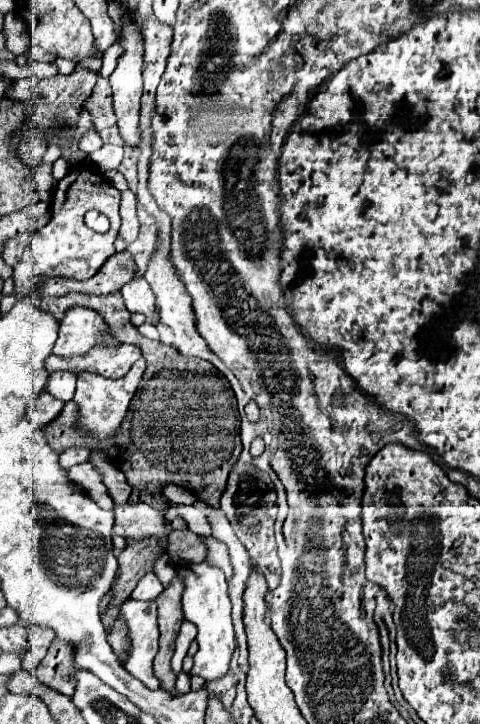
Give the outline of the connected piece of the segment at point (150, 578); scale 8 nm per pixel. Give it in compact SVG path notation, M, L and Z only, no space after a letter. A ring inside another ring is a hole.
M148 572L148 574L138 582L138 586L134 588L132 596L134 596L134 600L156 600L162 590L164 590L164 586L162 586L160 580L156 578L156 574L154 574L154 572Z

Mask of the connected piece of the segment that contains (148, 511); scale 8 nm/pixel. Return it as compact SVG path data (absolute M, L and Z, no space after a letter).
M122 504L114 508L116 522L114 532L124 538L146 538L150 534L166 534L168 524L160 516L160 512L148 504Z

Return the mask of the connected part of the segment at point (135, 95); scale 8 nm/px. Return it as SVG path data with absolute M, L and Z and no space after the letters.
M124 10L124 26L122 26L122 46L124 46L124 56L120 58L116 70L110 76L110 84L112 84L112 92L114 92L114 114L118 116L118 128L120 128L120 136L124 138L124 142L132 148L136 148L140 144L140 96L142 96L142 54L144 54L144 46L142 46L142 34L140 34L140 26L126 18L126 10Z

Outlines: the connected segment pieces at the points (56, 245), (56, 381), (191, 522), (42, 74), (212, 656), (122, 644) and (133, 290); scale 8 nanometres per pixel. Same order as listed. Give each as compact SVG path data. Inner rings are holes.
M80 168L68 172L58 184L52 200L52 218L50 222L42 228L36 230L30 244L24 248L24 254L20 262L14 266L14 296L16 300L30 298L34 304L40 304L40 288L46 283L47 278L66 277L74 280L86 280L94 276L100 266L116 252L114 250L114 240L120 228L120 214L118 214L118 202L120 202L120 192L110 186L100 174ZM86 210L98 210L110 220L110 230L104 234L98 234L90 230L84 224L84 214Z
M54 372L47 380L47 391L64 402L72 400L77 376L70 372Z
M170 504L168 508L168 518L172 520L174 516L182 516L188 524L188 528L198 534L198 536L212 536L212 528L206 520L206 516L202 514L202 510L198 506L186 506L186 504Z
M28 58L28 66L32 68L32 72L38 80L46 80L46 78L52 78L58 74L58 68L54 64L40 64L40 62L34 62Z
M208 562L200 564L184 564L176 566L176 574L184 584L182 592L182 612L184 620L192 622L198 628L198 652L194 656L194 668L190 676L198 674L206 682L218 680L228 672L228 664L234 652L234 626L230 618L230 598L228 598L228 584L224 572Z
M120 614L116 616L114 624L108 628L106 640L108 640L108 644L114 648L114 654L118 656L120 666L126 664L126 654L128 654L128 650L130 650L130 642L128 642L128 626L124 624L124 620L122 620Z
M138 276L130 284L126 284L126 288L122 288L122 296L124 296L124 304L126 304L128 312L140 312L146 318L152 318L152 314L154 314L154 292L142 276Z

